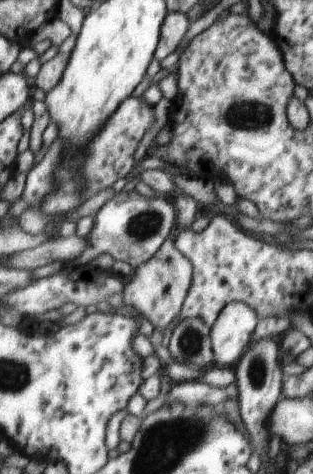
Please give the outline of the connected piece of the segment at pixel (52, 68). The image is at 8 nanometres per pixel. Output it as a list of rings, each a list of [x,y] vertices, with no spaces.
[[[73,33],[68,38],[68,41],[64,45],[61,45],[59,54],[42,65],[41,71],[37,76],[36,87],[48,94],[62,83],[64,73],[66,73],[66,69],[70,65],[70,59],[72,59],[72,53],[74,53],[78,40],[79,35]]]

